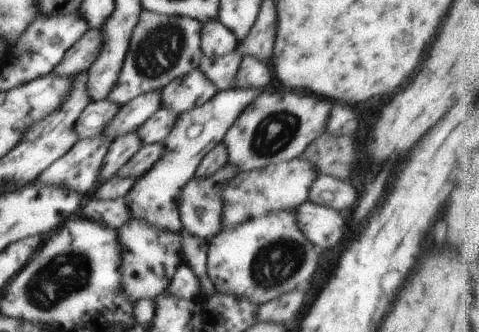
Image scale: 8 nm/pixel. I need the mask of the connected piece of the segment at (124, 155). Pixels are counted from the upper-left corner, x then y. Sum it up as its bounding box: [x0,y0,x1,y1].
[98,131,142,183]

